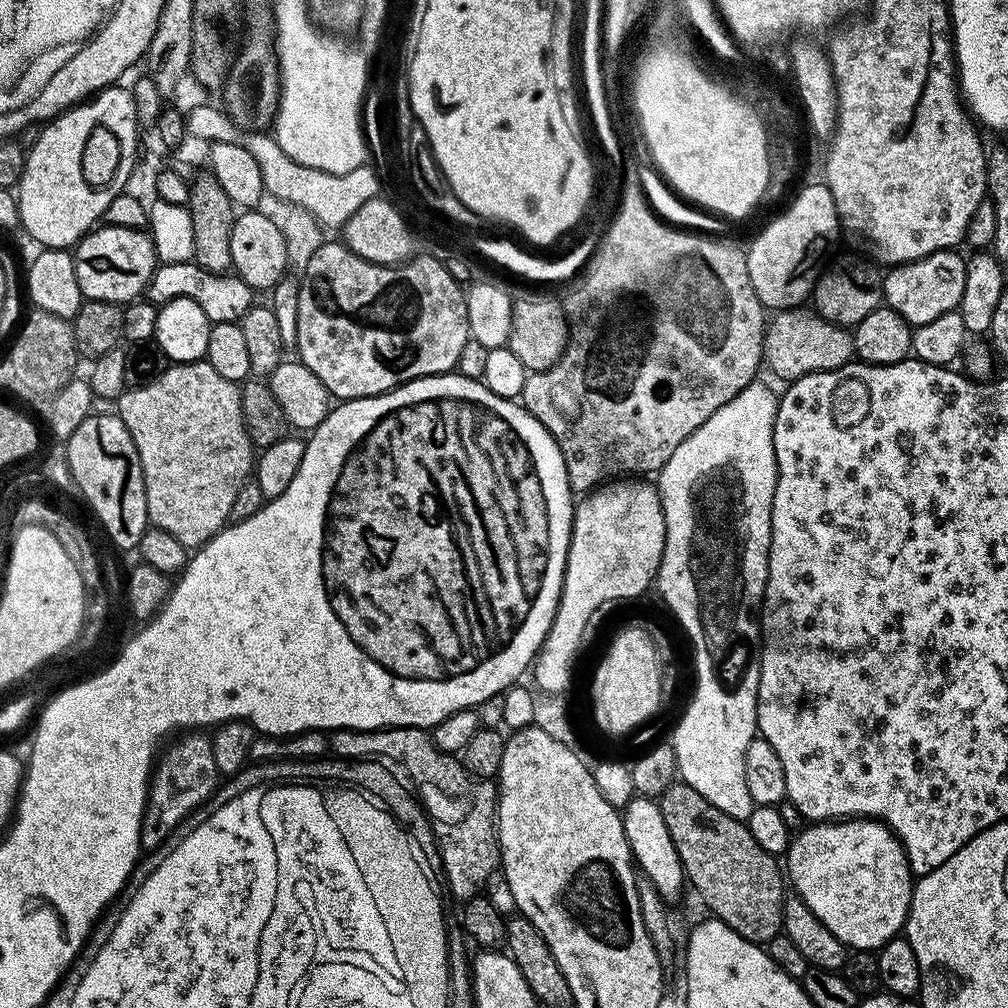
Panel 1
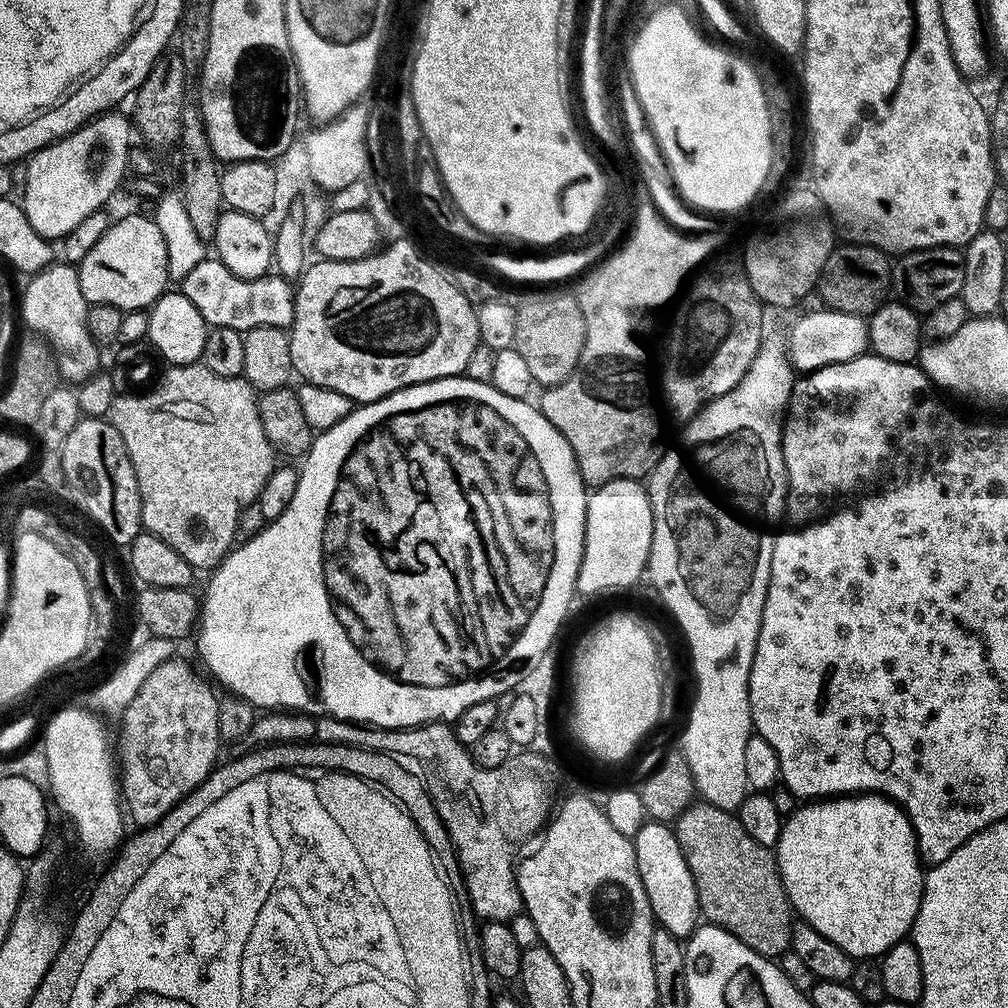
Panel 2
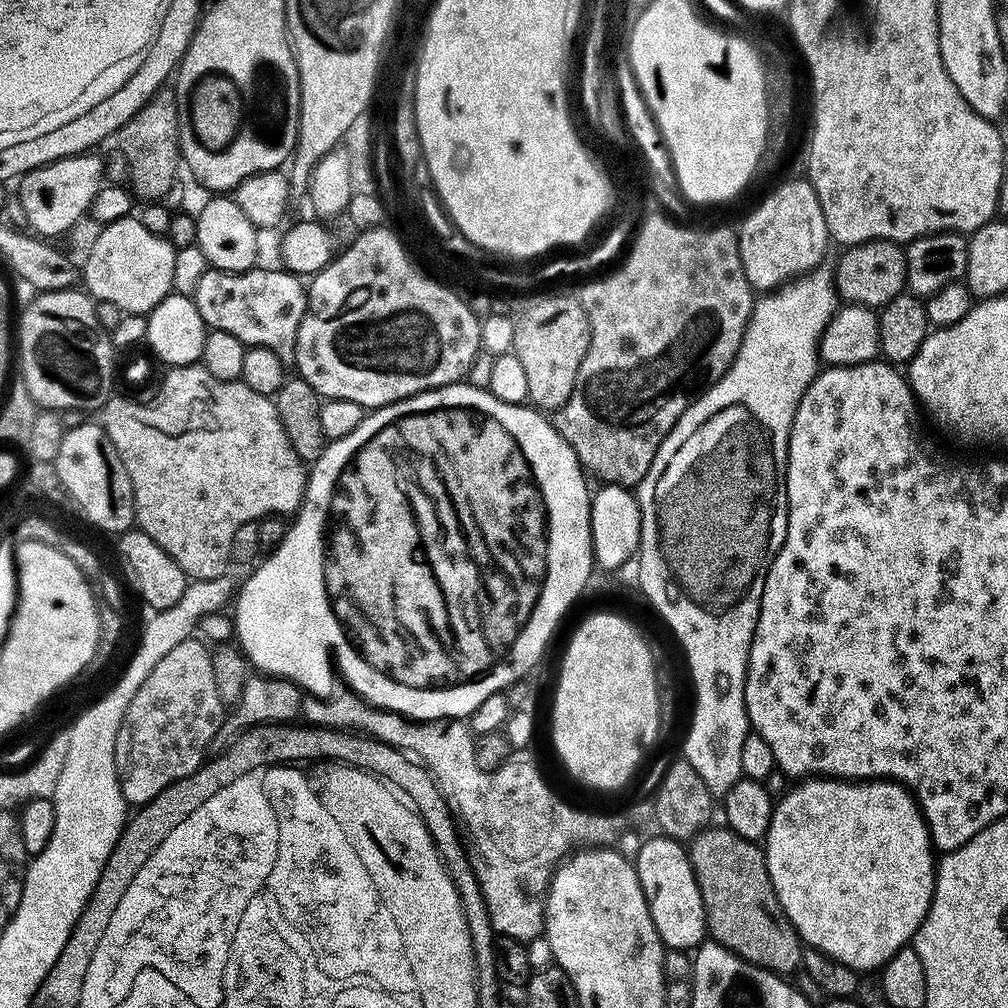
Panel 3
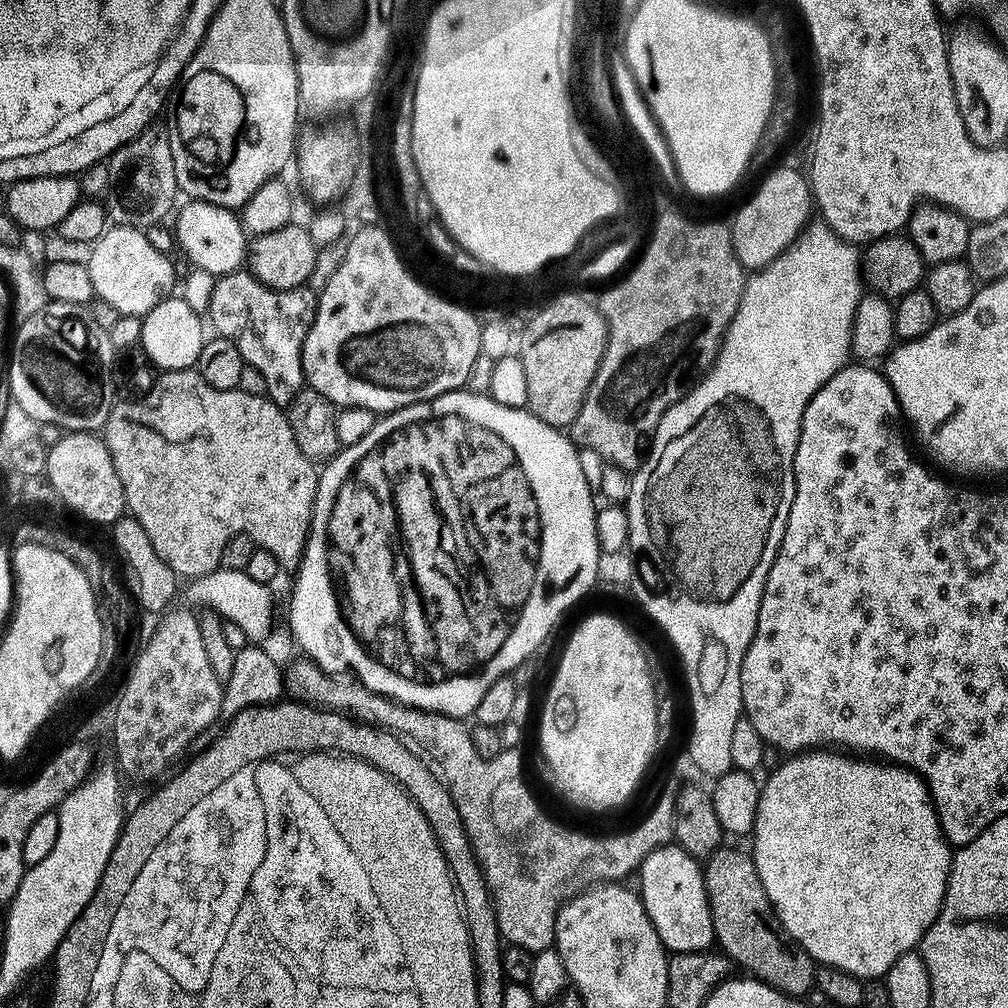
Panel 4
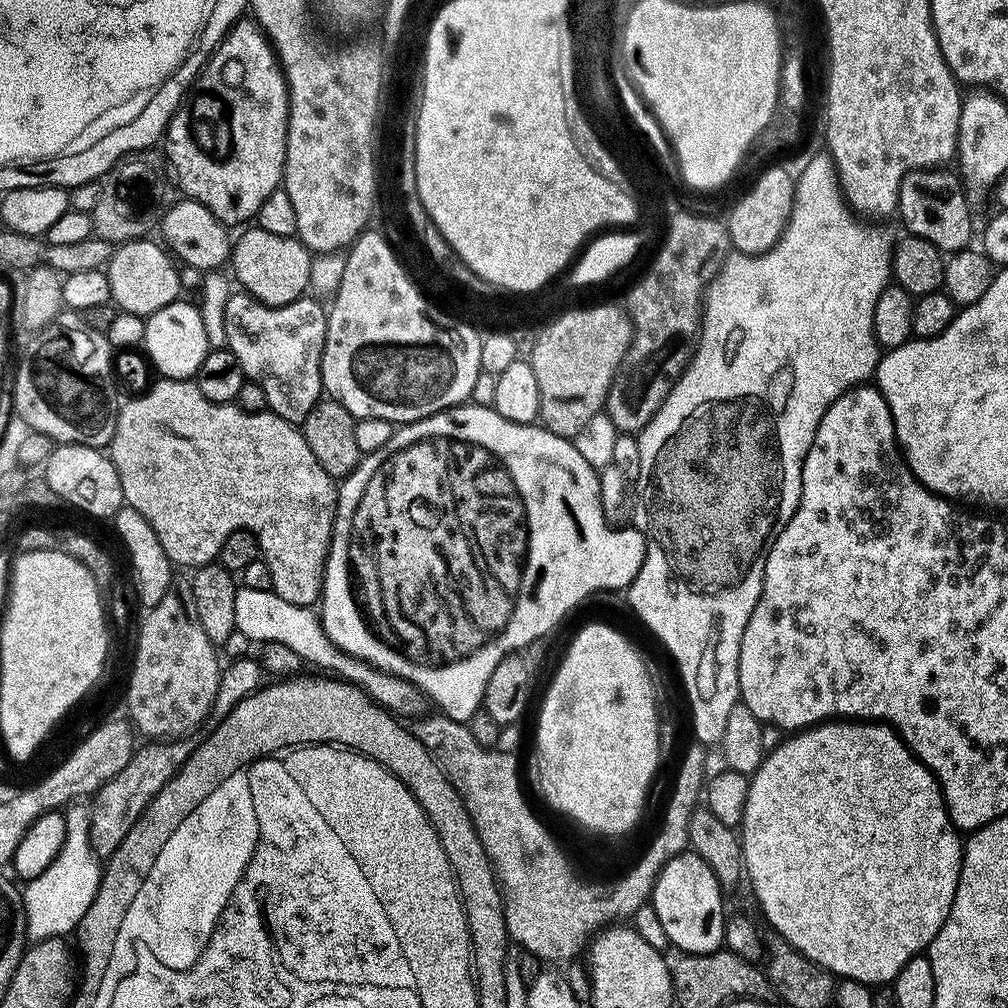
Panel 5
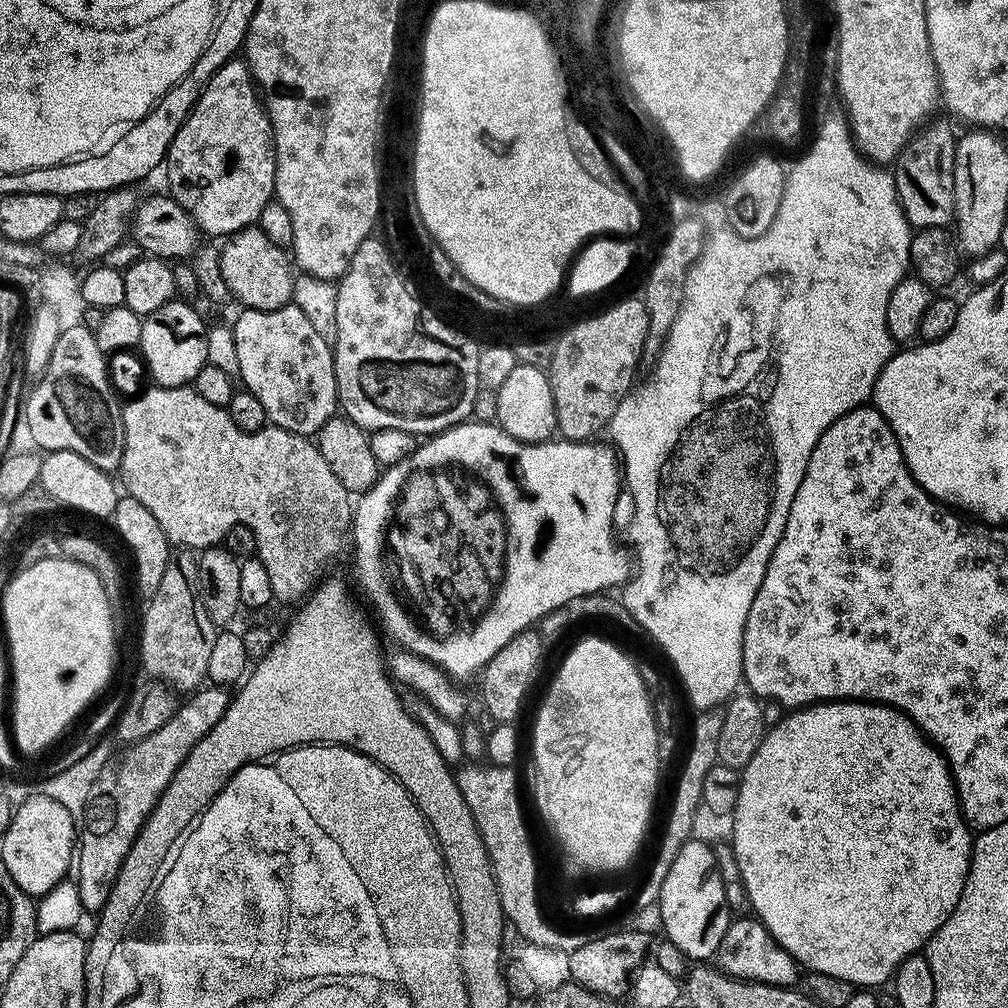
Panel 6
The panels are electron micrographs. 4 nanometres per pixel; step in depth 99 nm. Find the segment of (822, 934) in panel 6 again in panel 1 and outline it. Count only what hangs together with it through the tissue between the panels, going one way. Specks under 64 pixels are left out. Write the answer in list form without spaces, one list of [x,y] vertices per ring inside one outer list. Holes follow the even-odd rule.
[[[845,818],[839,822],[812,822],[795,833],[786,853],[786,876],[799,896],[814,914],[849,949],[879,950],[888,940],[897,939],[908,921],[914,874],[900,839],[879,820]]]

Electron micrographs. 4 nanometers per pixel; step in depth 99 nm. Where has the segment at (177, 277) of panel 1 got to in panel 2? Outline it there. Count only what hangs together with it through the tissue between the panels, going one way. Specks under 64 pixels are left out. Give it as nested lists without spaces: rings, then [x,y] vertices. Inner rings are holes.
[[[205,258],[179,281],[183,292],[198,309],[198,314],[211,327],[229,328],[245,334],[255,327],[291,329],[296,305],[293,283],[279,274],[259,276],[253,280],[233,276],[232,271],[218,258]]]

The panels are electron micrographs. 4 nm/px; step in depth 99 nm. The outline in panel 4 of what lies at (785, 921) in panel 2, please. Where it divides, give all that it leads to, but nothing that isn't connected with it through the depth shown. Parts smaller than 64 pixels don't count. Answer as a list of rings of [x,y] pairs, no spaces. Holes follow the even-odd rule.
[[[728,847],[717,848],[703,865],[712,930],[719,951],[737,969],[745,968],[749,977],[761,980],[787,996],[807,997],[807,992],[813,991],[816,983],[816,961],[780,925],[751,855],[747,851],[739,852],[736,848]]]

